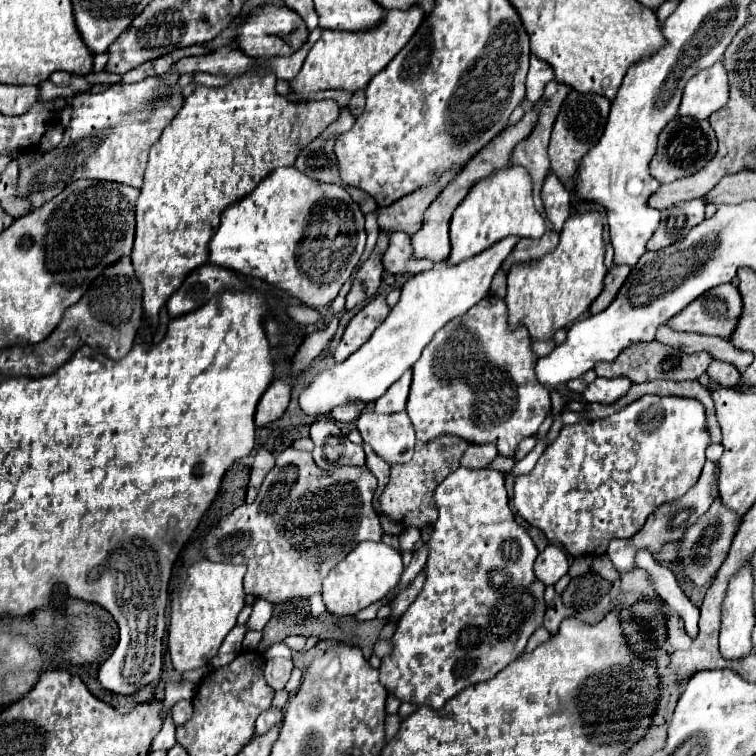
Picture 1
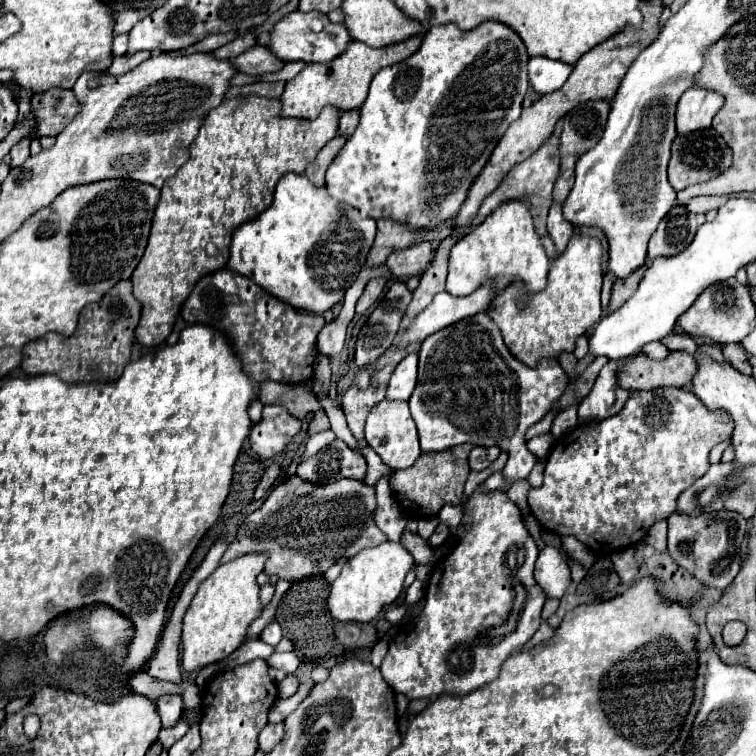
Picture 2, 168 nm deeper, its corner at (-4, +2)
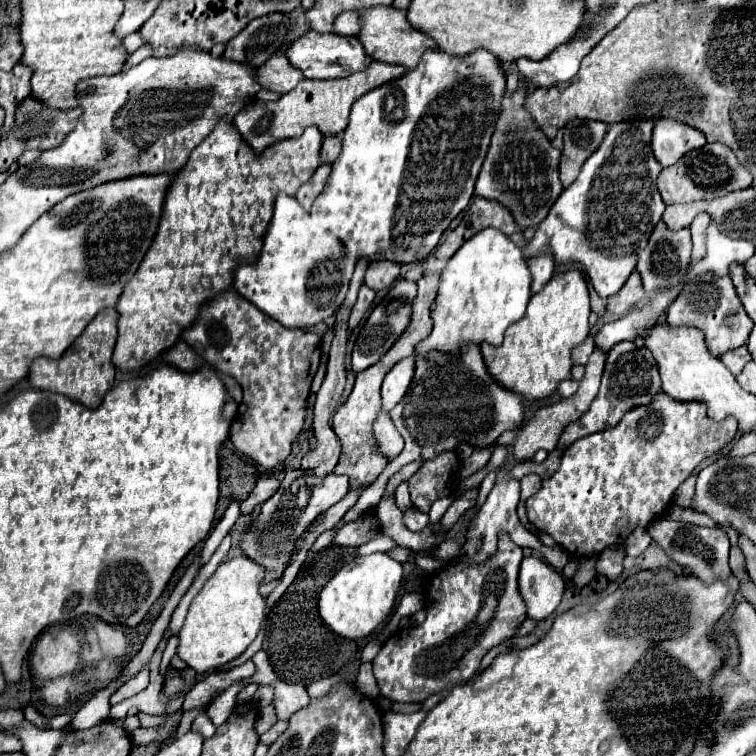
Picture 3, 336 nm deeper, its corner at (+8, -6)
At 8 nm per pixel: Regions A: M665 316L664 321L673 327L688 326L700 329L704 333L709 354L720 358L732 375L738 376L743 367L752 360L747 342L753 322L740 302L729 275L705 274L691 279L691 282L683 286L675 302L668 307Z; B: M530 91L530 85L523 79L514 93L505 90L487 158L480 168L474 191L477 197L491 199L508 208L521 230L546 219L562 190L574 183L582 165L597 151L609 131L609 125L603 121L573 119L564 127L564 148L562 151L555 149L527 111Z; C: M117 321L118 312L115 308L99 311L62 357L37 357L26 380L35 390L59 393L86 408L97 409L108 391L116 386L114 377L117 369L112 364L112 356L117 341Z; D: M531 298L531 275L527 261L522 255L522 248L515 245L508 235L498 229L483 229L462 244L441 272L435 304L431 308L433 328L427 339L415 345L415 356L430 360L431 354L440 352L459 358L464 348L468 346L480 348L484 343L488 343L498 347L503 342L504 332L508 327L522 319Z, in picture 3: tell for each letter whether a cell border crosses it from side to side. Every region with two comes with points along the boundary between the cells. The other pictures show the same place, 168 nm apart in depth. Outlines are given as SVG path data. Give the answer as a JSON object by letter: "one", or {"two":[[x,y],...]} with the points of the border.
{"A":{"two":[[746,344],[744,343],[732,348],[719,357]]},"B":{"two":[[561,151],[558,174],[559,180],[565,187]]},"C":"one","D":"one"}

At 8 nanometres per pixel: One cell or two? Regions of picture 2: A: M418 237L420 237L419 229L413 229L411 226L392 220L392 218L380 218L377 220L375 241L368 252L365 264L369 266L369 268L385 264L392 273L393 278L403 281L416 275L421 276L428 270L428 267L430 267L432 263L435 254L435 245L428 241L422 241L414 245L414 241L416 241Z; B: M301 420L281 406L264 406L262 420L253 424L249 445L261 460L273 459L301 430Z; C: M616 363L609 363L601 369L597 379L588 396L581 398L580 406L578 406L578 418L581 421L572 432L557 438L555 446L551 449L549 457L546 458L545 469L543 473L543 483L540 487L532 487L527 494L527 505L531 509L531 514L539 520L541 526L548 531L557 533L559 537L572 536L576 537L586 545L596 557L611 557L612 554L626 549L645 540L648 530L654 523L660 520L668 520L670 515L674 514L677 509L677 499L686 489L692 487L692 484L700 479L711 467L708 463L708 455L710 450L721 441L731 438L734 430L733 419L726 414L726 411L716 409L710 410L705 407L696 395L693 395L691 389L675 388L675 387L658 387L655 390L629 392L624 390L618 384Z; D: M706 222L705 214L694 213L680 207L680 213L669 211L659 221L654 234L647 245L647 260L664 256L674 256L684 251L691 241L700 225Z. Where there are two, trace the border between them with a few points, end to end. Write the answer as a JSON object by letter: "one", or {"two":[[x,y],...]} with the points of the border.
{"A":{"two":[[413,244],[394,250],[385,259],[385,263]]},"B":"one","C":{"two":[[631,392],[623,406],[614,414],[599,420],[589,419],[581,422]]},"D":"one"}

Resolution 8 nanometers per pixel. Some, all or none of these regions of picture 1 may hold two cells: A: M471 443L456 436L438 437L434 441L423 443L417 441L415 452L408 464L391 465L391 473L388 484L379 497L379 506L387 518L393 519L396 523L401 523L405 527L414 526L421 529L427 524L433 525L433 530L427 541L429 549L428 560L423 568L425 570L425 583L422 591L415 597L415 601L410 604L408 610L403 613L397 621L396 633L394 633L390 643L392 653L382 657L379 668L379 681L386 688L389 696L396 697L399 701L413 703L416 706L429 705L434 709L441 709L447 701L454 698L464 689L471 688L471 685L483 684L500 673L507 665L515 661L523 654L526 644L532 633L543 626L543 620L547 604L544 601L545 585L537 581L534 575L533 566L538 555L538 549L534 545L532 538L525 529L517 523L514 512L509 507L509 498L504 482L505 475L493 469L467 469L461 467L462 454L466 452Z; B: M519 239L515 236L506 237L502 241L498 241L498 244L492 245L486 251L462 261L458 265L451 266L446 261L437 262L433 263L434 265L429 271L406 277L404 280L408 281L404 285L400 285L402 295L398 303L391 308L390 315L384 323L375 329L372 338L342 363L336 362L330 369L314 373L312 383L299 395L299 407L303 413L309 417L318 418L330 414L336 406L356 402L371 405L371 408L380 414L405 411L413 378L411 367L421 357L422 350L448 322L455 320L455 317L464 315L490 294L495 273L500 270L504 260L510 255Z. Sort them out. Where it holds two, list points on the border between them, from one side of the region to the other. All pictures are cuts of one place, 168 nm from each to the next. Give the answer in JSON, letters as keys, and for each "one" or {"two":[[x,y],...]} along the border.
{"A":{"two":[[460,466],[453,470],[433,492],[432,497],[437,509],[437,516],[432,524]]},"B":{"two":[[410,369],[408,368],[371,405]]}}

